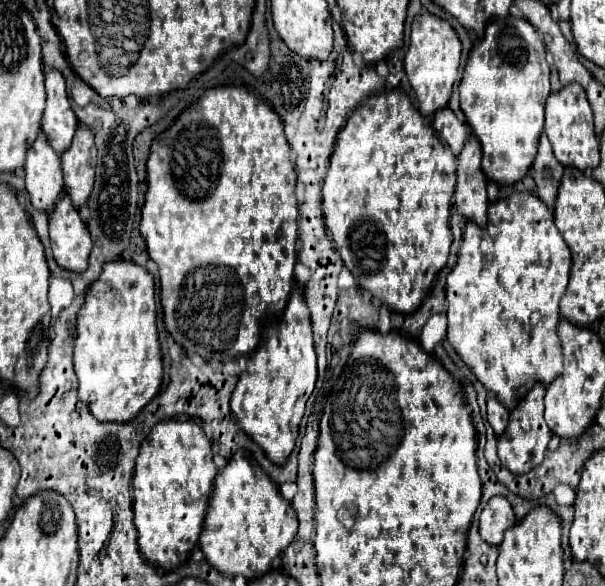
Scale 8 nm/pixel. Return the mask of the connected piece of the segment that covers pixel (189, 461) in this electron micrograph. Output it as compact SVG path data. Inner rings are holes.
M168 420L160 422L152 428L148 438L140 446L140 454L136 458L134 468L134 526L138 530L138 548L140 552L158 564L164 570L172 570L182 564L192 548L198 544L198 536L202 530L202 520L206 514L206 502L212 492L214 478L218 474L216 464L212 462L210 438L202 430L196 420Z

